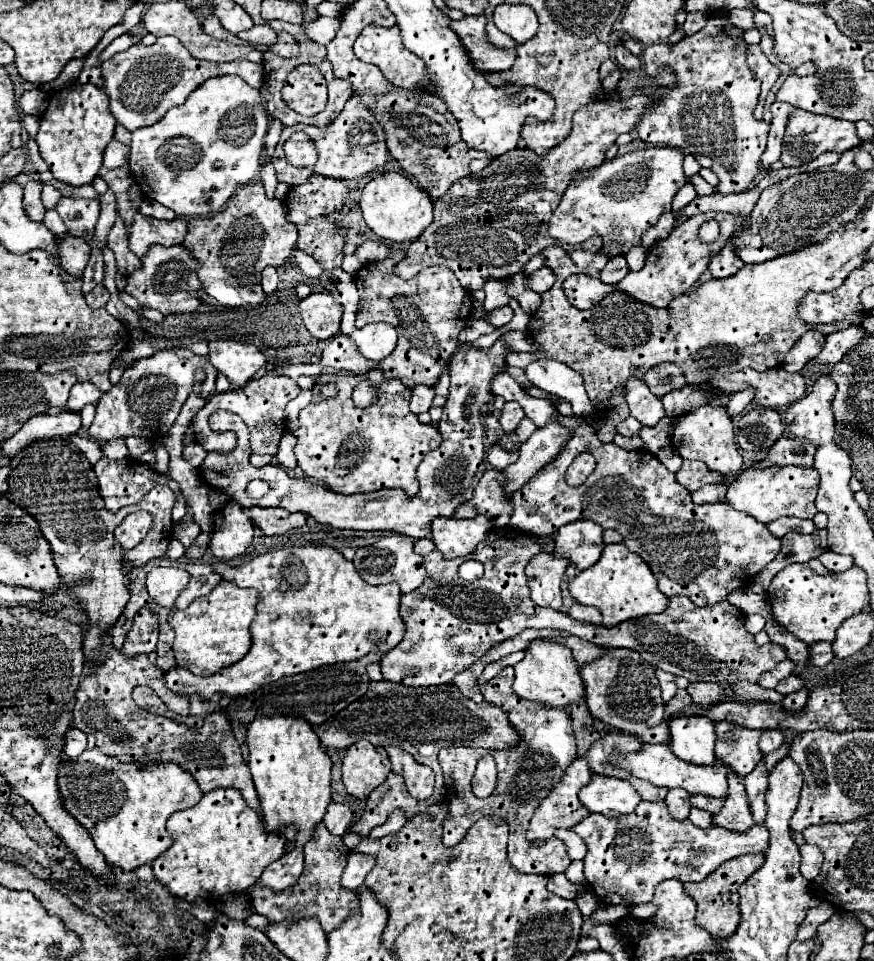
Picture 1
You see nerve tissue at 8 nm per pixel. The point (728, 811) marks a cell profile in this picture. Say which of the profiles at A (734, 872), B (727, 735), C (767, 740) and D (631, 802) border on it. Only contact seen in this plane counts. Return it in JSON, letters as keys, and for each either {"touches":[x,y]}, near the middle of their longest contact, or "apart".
{"A":"apart","B":{"touches":[737,774]},"C":"apart","D":"apart"}

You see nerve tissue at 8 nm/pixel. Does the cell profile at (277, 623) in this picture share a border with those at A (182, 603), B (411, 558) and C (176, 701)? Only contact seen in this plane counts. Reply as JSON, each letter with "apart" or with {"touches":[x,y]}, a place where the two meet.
{"A":{"touches":[217,572]},"B":{"touches":[374,584]},"C":{"touches":[172,689]}}

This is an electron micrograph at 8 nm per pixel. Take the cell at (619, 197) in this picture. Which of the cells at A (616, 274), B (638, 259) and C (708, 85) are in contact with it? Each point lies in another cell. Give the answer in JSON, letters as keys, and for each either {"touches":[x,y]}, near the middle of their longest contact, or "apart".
{"A":{"touches":[617,255]},"B":{"touches":[631,248]},"C":{"touches":[671,147]}}

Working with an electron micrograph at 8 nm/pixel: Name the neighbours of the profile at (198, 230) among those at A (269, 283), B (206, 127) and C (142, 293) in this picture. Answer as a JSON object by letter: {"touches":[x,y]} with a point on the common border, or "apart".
{"A":{"touches":[260,279]},"B":{"touches":[232,195]},"C":{"touches":[196,272]}}

